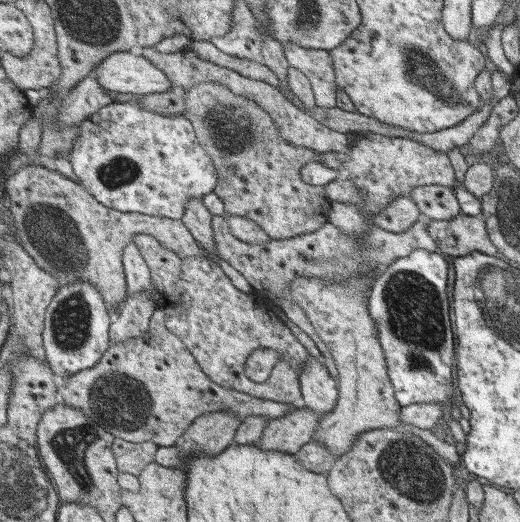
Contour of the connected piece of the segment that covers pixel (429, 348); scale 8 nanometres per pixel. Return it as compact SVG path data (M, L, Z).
M416 248L404 258L389 264L373 280L368 292L369 316L377 324L376 336L381 336L387 375L391 378L395 397L401 406L420 402L439 402L455 396L453 388L453 332L449 322L449 302L445 296L447 262L428 250Z

